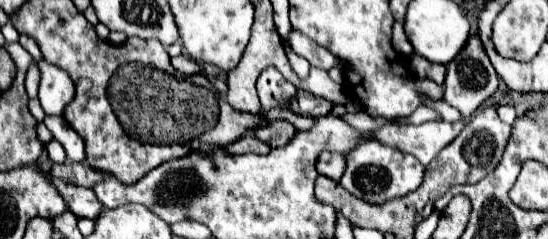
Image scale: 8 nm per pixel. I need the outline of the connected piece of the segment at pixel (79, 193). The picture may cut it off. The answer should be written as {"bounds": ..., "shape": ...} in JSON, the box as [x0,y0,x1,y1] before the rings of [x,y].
{"bounds":[51,176,103,220],"shape":[[[53,176],[51,182],[55,184],[55,188],[59,188],[59,194],[75,216],[87,216],[91,220],[97,220],[103,206],[99,206],[99,200],[95,198],[91,188],[75,188],[75,184],[63,184],[63,180],[55,180]]]}

